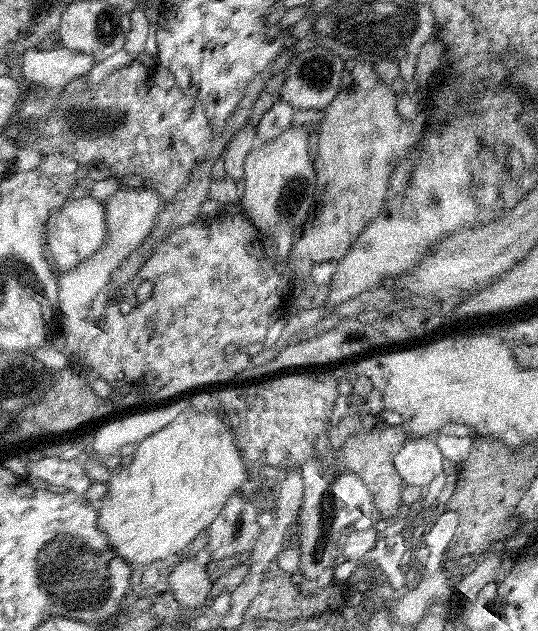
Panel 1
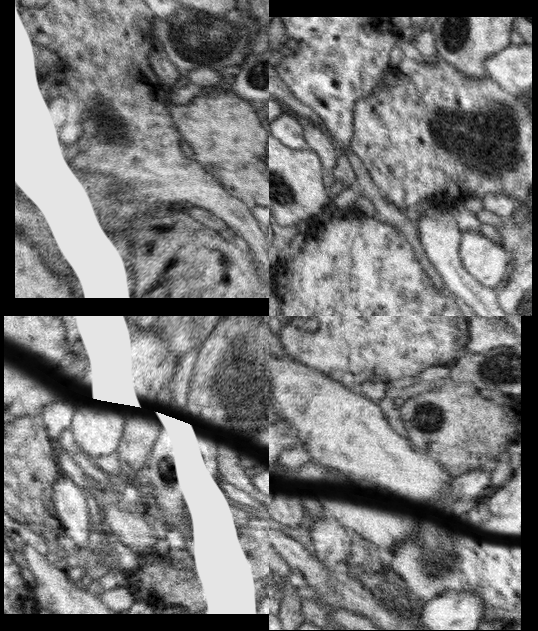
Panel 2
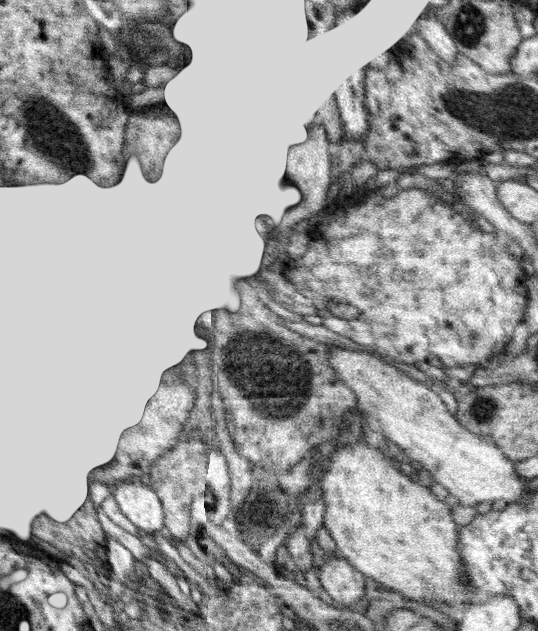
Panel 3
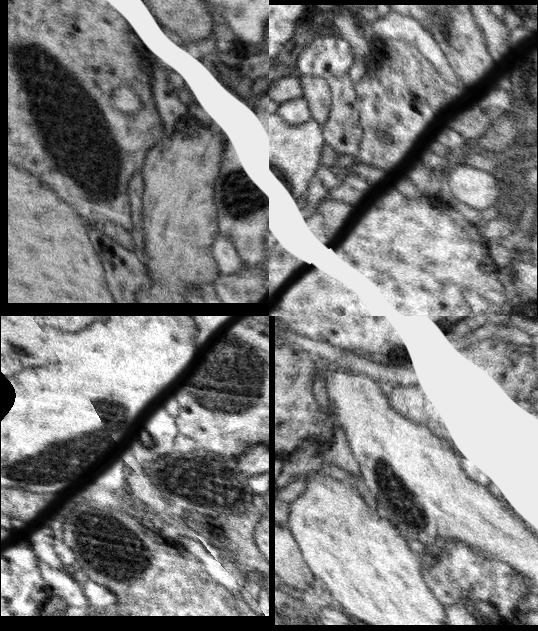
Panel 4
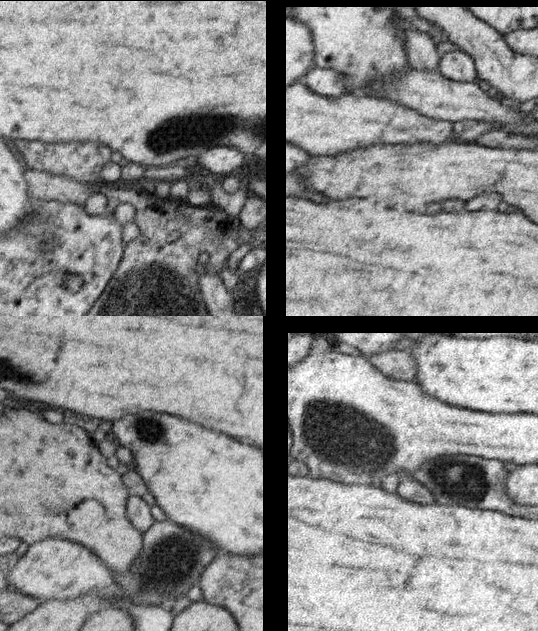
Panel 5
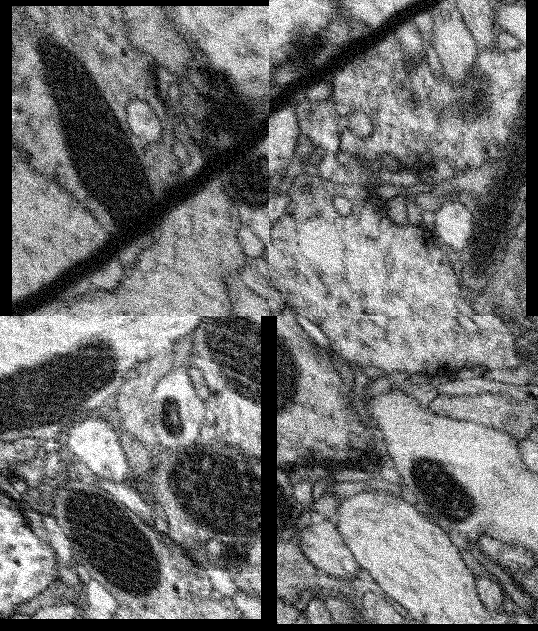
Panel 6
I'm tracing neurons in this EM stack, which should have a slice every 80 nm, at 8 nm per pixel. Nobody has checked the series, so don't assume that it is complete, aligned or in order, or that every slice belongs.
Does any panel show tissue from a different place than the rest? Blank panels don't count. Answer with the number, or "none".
5

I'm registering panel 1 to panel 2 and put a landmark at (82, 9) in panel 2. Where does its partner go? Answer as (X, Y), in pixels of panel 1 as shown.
(509, 16)

